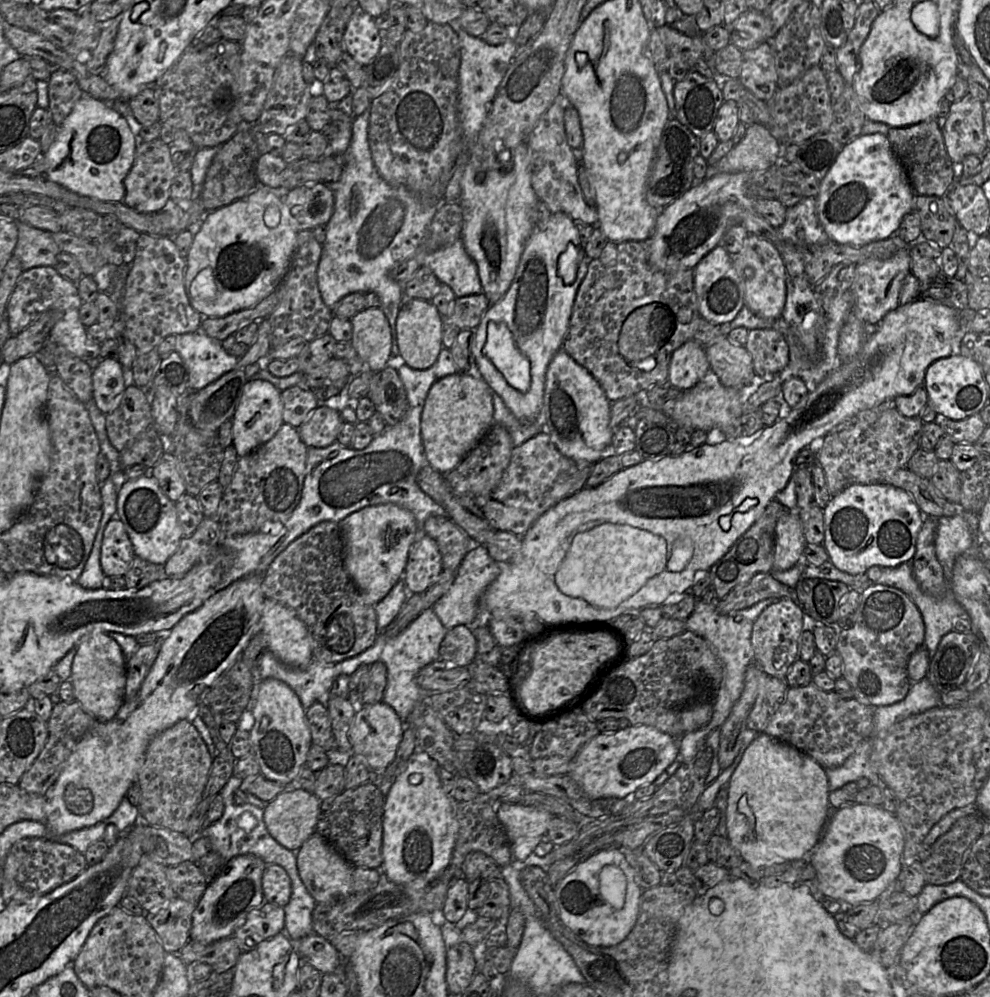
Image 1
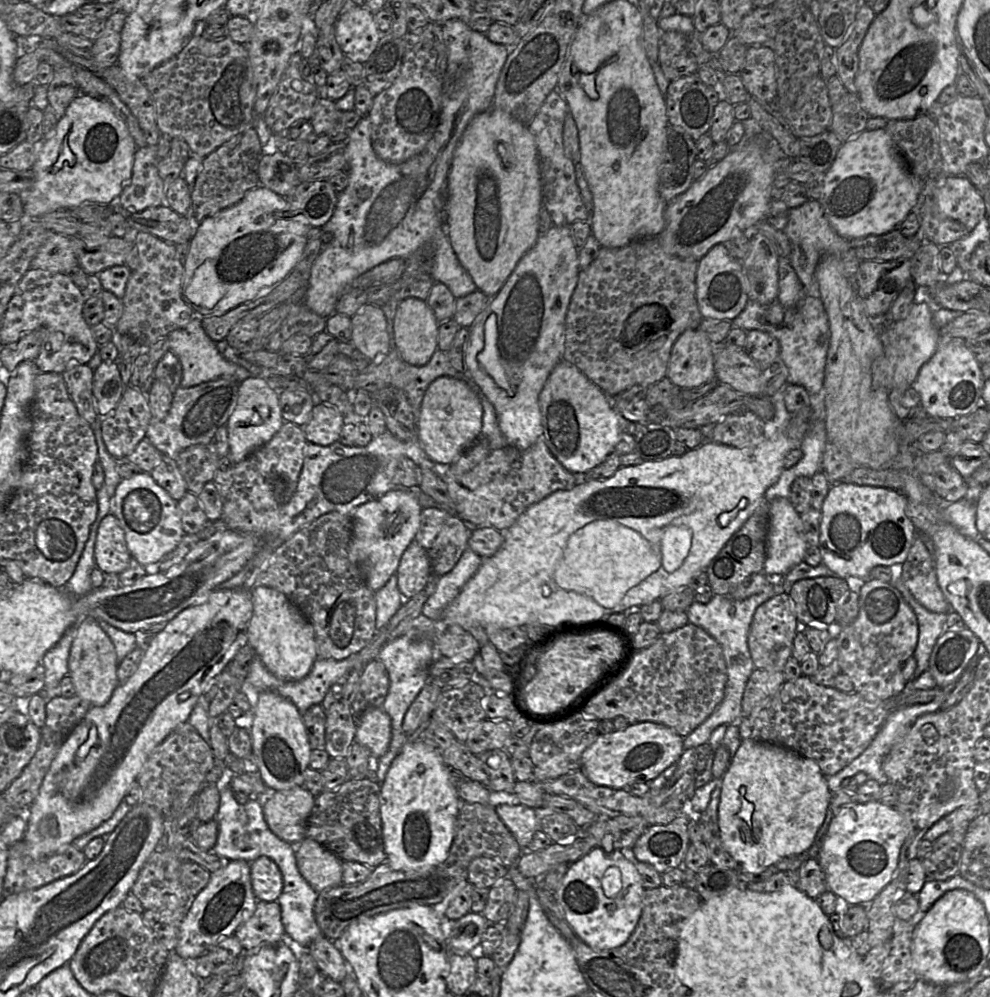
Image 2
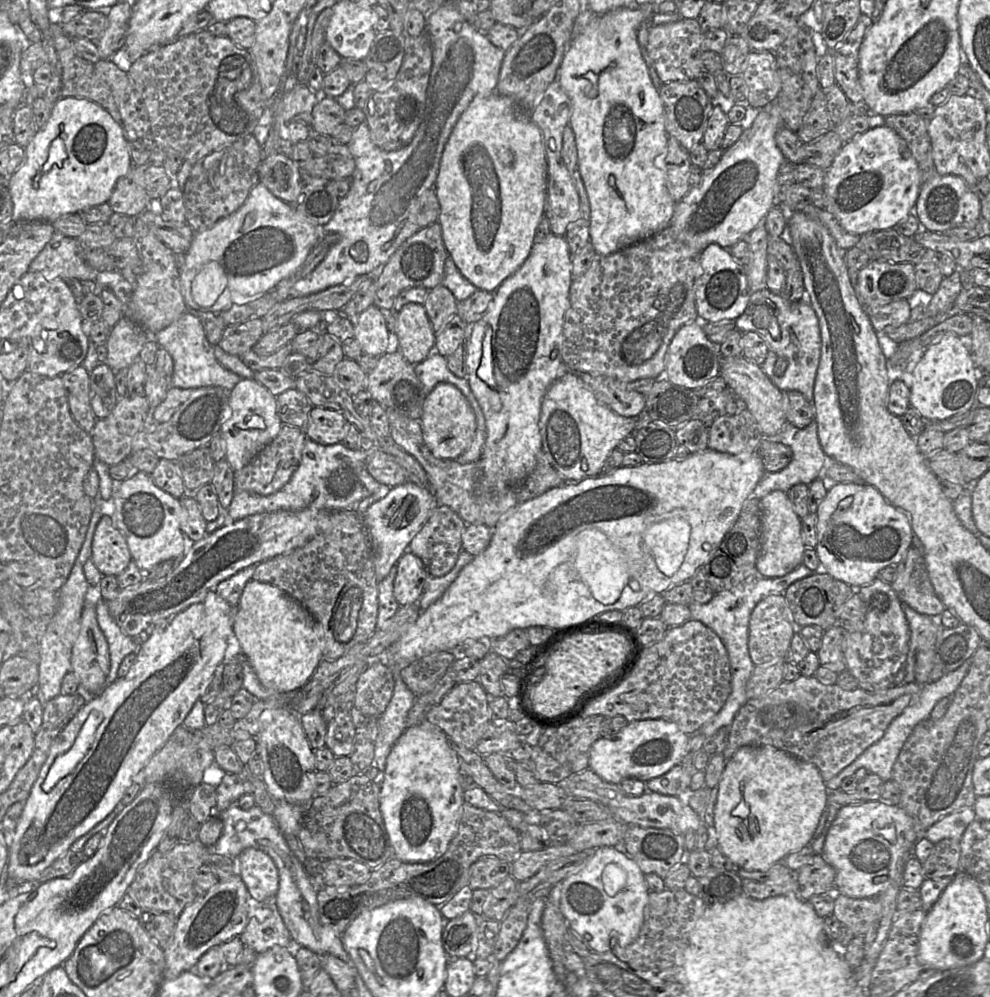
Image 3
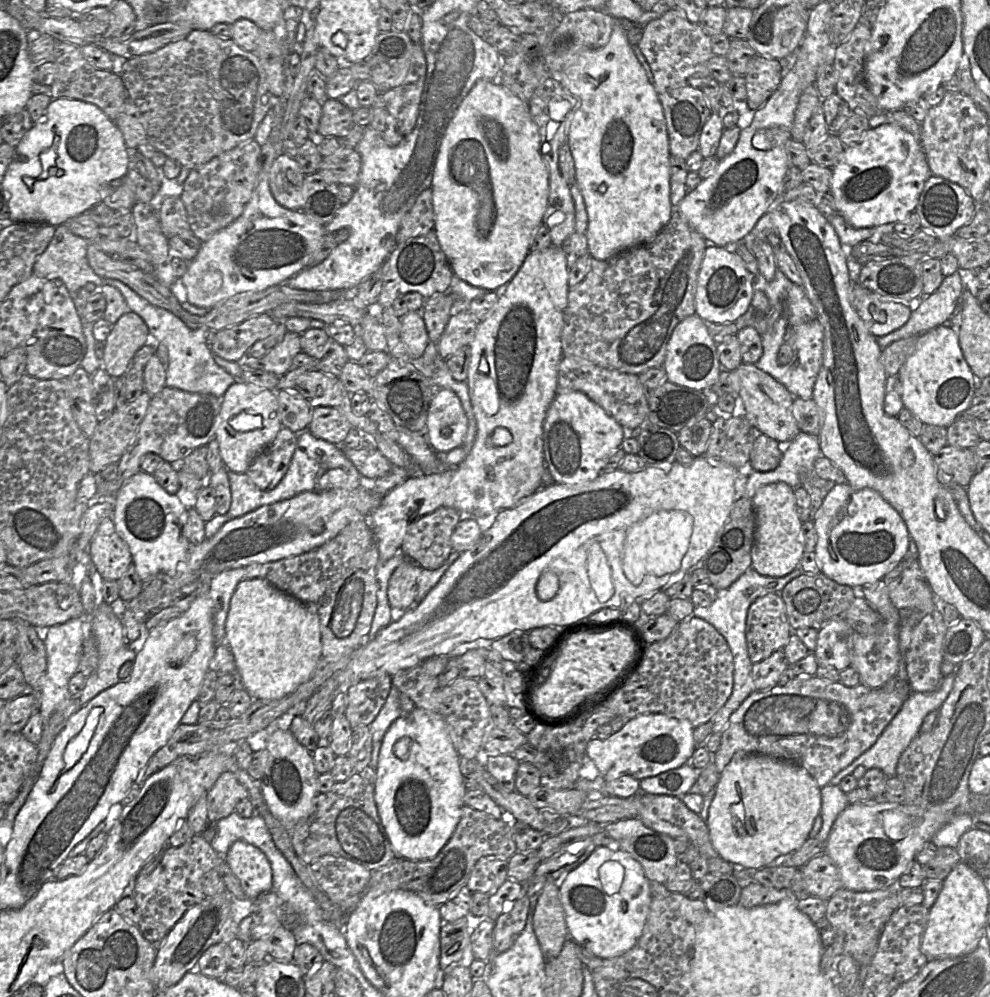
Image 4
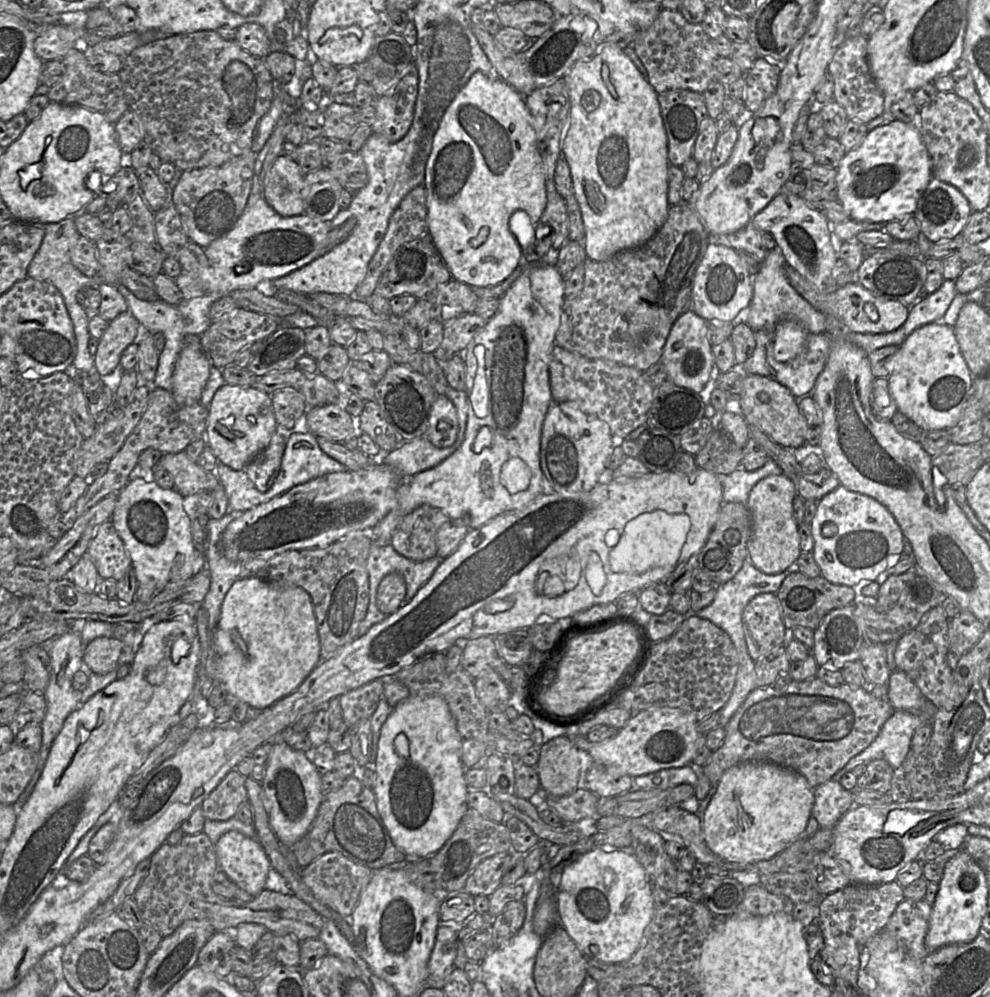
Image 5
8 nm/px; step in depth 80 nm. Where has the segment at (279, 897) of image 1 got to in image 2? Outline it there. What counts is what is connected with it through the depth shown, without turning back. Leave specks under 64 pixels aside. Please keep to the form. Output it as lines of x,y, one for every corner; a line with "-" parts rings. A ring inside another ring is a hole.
266,856
250,862
251,885
258,901
277,901
283,890
283,877
277,864

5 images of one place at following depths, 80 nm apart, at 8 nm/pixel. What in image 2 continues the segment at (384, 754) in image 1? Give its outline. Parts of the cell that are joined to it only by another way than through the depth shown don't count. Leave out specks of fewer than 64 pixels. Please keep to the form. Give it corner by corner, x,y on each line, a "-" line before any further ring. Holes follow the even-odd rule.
369,708
356,720
354,740
367,747
376,760
388,751
391,731
391,718
383,708

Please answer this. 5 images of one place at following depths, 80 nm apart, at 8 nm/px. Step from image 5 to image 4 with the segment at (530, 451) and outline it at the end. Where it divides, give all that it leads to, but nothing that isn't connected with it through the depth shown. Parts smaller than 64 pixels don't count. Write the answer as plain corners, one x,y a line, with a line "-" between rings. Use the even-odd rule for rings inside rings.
550,246
541,251
529,252
524,263
516,275
498,292
498,301
495,309
480,323
476,329
472,341
467,346
469,351
469,363
467,371
466,384
469,389
473,414
476,419
477,433
474,444
466,458
458,465
448,467
444,471
429,475
410,475
401,484
391,489
385,494
381,503
375,508
368,517
373,530
377,550
379,553
379,562
385,562
400,552
403,538
408,526
424,515
432,513
440,507
452,508
463,515
462,518
492,518
499,512
515,507
523,500
530,497
540,488
549,485
548,473
545,466
543,455
543,423
549,406
558,393
558,367
562,358
561,334
564,325
566,307
568,303
568,265
565,253
562,247

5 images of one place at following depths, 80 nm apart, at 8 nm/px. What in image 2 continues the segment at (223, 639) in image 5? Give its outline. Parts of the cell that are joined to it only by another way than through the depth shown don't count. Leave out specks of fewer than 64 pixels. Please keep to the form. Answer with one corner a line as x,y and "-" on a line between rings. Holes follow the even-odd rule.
255,585
250,589
253,614
245,631
245,642
251,646
265,667
277,678
298,681
304,678
318,659
314,629
300,609
283,593
276,589

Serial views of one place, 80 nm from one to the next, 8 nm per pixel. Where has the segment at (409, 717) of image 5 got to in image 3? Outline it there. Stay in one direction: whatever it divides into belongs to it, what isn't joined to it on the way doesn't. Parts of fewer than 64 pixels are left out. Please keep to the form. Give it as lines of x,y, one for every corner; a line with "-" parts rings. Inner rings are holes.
427,720
408,726
392,747
386,767
379,777
379,807
395,858
407,863
425,863
438,859
458,832
464,790
459,780
459,764
449,738

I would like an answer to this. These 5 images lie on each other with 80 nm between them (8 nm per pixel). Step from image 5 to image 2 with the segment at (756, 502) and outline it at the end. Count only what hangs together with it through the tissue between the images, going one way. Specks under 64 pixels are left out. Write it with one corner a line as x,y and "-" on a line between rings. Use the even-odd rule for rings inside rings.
777,497
770,502
766,539
766,560
763,572
785,575
804,561
808,548
800,514
788,498

